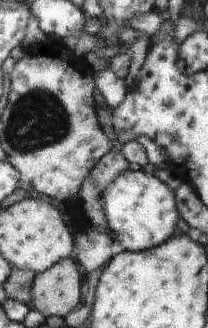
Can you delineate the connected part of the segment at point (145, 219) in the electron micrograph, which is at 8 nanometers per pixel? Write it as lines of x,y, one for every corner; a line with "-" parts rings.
135,168
120,172
101,191
100,197
108,232
124,251
141,252
161,246
174,235
178,223
177,199
159,176

